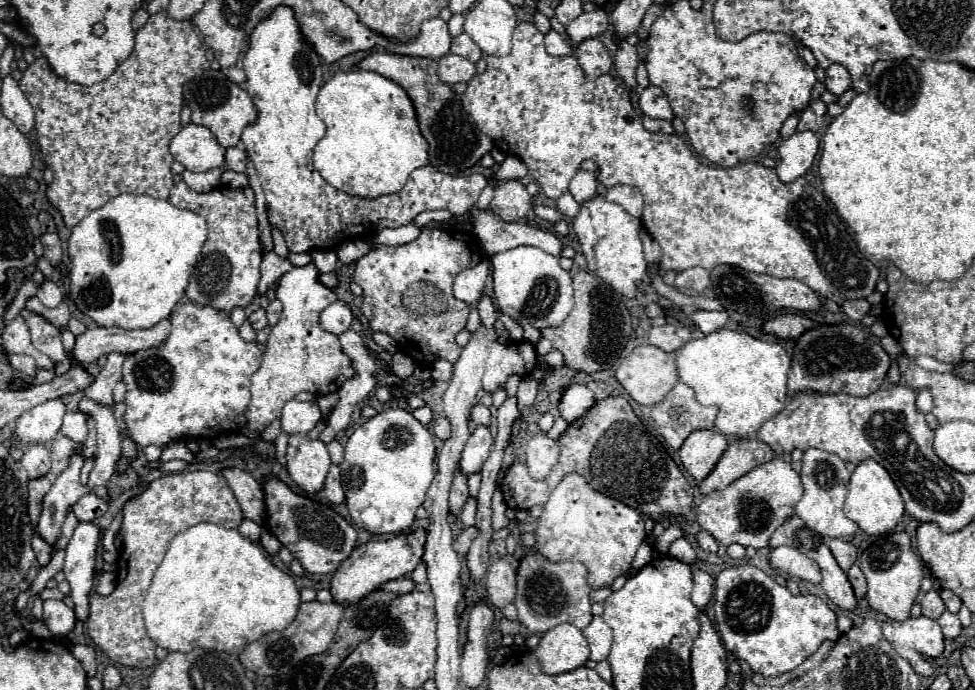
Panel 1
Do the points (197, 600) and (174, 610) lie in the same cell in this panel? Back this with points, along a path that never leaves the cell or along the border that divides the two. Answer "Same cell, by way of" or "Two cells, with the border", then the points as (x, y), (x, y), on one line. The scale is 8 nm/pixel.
Same cell, by way of (185, 611)

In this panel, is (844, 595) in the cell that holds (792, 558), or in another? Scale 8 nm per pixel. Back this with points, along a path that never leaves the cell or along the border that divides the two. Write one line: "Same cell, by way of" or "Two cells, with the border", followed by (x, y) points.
Two cells, with the border (798, 548), (798, 551), (811, 557), (818, 563), (819, 570), (822, 572), (822, 582), (818, 586)

